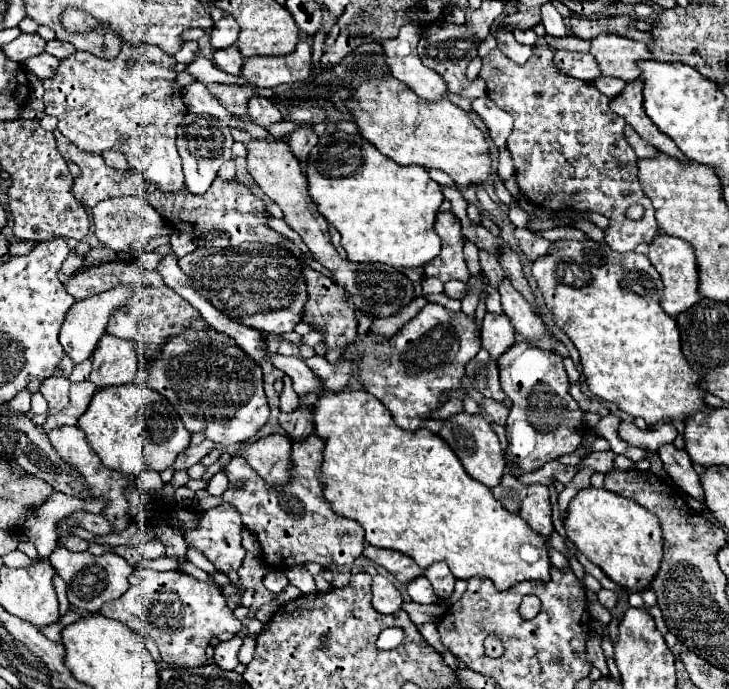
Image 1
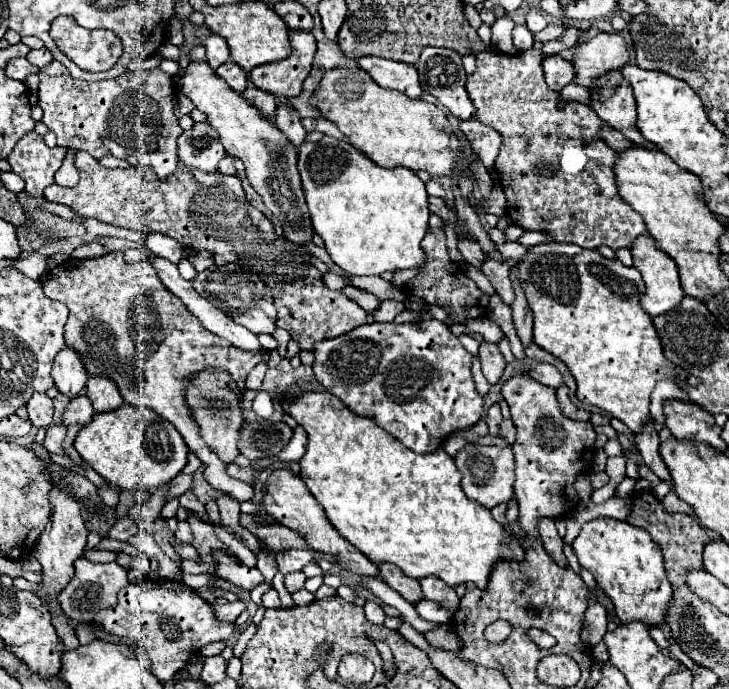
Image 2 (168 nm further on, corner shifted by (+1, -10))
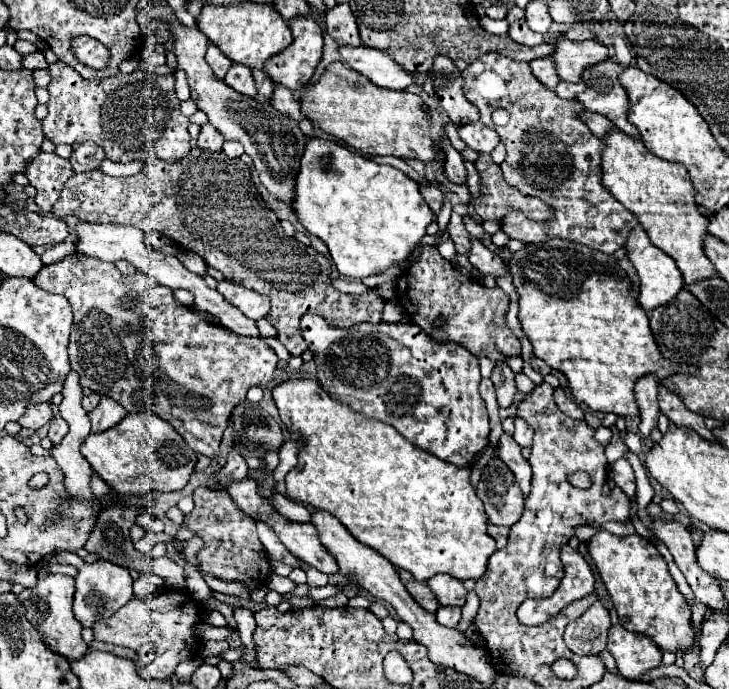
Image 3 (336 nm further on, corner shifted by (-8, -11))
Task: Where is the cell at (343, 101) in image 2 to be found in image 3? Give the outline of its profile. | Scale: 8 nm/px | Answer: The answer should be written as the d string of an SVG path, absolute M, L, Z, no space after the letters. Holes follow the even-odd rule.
M330 63L318 83L300 99L302 113L322 131L346 141L368 155L394 155L400 159L436 161L432 149L430 119L422 97L410 91L392 91L374 85L370 79L350 69L346 63Z

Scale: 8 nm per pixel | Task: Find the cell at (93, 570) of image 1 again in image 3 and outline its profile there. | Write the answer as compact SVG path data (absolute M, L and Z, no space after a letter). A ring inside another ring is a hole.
M58 551L45 557L52 563L74 565L78 569L76 573L76 595L74 595L74 615L82 623L82 627L92 627L94 621L100 617L110 617L114 615L124 603L130 601L132 597L132 577L126 567L120 567L110 561L96 561L96 563L86 563L80 559L76 553Z

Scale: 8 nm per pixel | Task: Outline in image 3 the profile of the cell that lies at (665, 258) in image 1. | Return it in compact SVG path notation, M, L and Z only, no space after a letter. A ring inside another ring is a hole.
M640 225L630 233L630 239L626 241L626 251L628 251L628 259L632 261L632 265L636 267L638 275L640 275L638 301L644 307L644 311L654 311L656 307L670 303L684 289L684 279L680 275L680 269L676 267L676 261L672 257L668 257L664 251L660 251L658 247L654 247L652 241L648 239L646 231Z

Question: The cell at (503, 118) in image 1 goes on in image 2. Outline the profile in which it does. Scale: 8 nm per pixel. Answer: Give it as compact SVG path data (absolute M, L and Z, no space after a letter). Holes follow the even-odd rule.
M475 118L461 122L459 128L465 134L465 138L469 140L473 152L485 164L485 168L493 170L495 158L497 158L497 152L499 152L499 146L501 146L501 134L497 130L493 130L491 126L477 122Z

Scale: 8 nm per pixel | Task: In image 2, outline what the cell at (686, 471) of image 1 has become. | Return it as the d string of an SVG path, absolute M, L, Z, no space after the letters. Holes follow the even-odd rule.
M653 420L649 422L649 426L645 426L645 430L641 430L639 434L635 434L635 446L639 450L639 454L643 456L645 464L665 482L671 484L669 478L669 470L663 462L663 458L659 456L659 434L653 428Z

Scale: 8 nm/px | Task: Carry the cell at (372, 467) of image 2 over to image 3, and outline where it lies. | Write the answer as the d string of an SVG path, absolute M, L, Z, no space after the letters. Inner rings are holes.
M284 381L272 389L272 397L282 423L290 427L292 435L304 437L306 441L298 455L298 465L286 475L290 499L332 513L352 537L378 551L396 569L410 571L418 581L428 581L438 573L448 573L460 581L480 579L486 573L488 559L496 551L496 539L486 531L488 517L484 503L476 497L476 489L470 483L468 467L458 467L420 451L388 423L350 411L350 407L334 401L318 381Z

